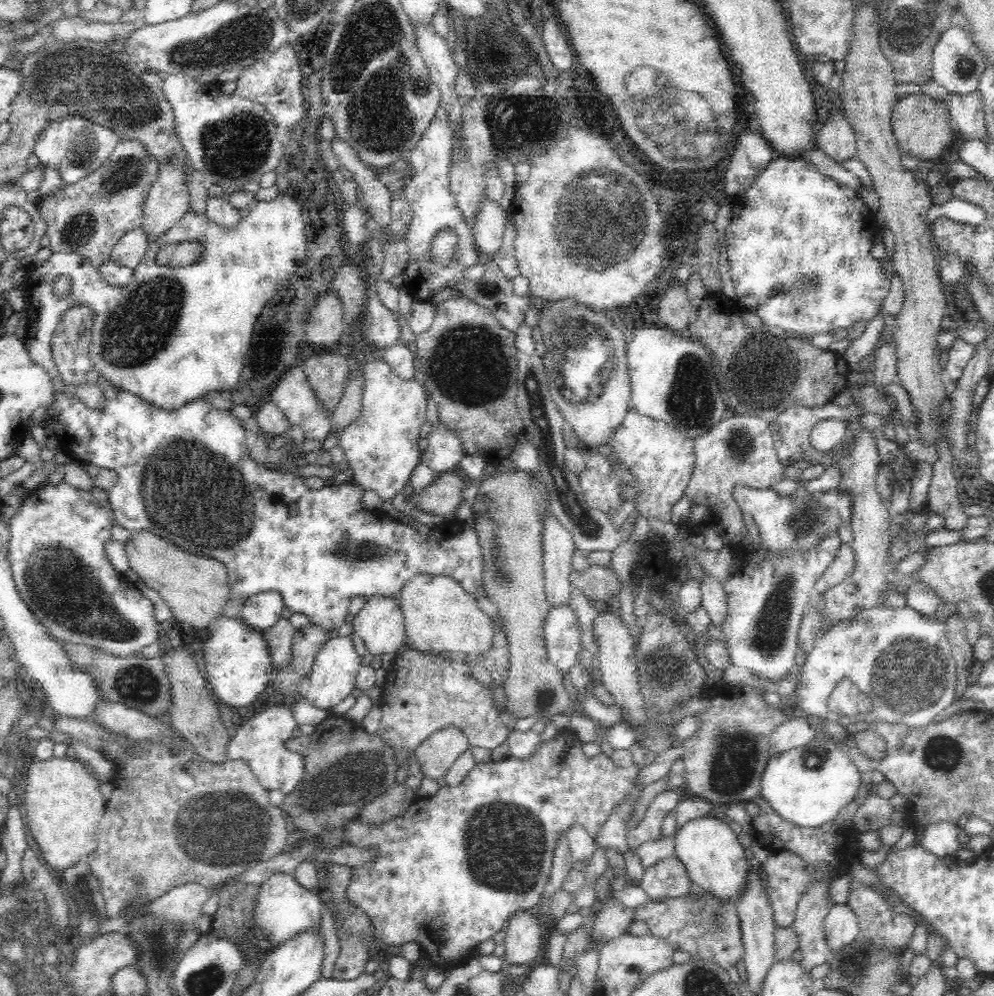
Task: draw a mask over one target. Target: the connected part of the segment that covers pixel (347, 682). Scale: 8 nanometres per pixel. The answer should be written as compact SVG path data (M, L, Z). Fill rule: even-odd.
M336 636L332 640L326 642L326 646L322 648L322 652L318 654L318 658L314 660L314 668L306 680L306 688L304 688L304 700L308 700L312 706L332 712L332 708L336 704L340 704L346 696L356 694L356 676L360 670L362 656L356 654L356 646L350 638L342 638Z

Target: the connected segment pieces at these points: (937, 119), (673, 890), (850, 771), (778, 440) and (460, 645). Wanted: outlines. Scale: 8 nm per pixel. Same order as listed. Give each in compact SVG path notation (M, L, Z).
M912 94L896 100L892 112L892 130L902 156L908 154L922 164L932 164L932 160L938 160L952 142L952 128L954 126L950 120L950 108L944 102L930 100L924 94Z
M678 858L660 860L644 870L640 886L646 890L648 900L658 904L660 900L672 900L688 894L692 888L692 878L688 876L684 864Z
M818 736L804 748L774 754L764 770L760 794L782 820L800 828L820 828L834 822L838 812L854 802L862 784L862 772L838 742L828 736Z
M832 402L826 404L826 406L820 406L820 408L806 408L802 404L794 404L790 408L786 408L772 424L770 424L770 432L772 432L772 438L774 438L774 444L776 444L776 452L778 452L778 460L782 466L790 466L798 460L810 460L812 466L816 464L824 464L826 468L832 466L832 456L830 454L822 454L818 450L812 448L812 442L810 442L810 434L812 430L816 428L816 424L820 420L828 420L828 418L844 418L844 416L852 416L854 412L848 412L850 408L840 408L840 406L834 406Z
M414 576L414 580L410 580L408 584L402 586L402 592L396 596L400 600L400 608L406 620L406 644L410 646L410 650L416 652L424 652L424 654L446 654L446 656L454 656L454 658L474 658L488 652L494 640L494 624L492 618L488 614L484 614L478 606L476 600L478 596L468 594L462 584L454 582L448 576Z

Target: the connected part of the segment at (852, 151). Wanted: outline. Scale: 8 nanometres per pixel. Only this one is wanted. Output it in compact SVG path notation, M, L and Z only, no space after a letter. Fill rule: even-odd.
M840 108L832 112L832 116L826 120L826 124L816 126L814 144L826 156L834 158L834 162L838 162L838 164L842 164L846 160L854 160L856 152L858 152L858 142L856 142L852 124L848 122L846 114Z

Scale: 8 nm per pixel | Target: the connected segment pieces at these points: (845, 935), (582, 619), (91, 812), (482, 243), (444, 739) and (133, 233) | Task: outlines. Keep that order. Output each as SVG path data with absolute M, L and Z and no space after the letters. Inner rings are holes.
M836 904L826 916L826 940L830 952L848 948L852 942L860 940L860 922L848 904Z
M572 588L572 596L570 596L570 608L574 608L574 614L578 616L578 622L580 622L580 630L582 630L582 636L580 636L580 644L582 644L582 650L584 652L592 652L594 656L598 654L598 646L596 646L596 640L594 640L594 618L598 616L598 610L592 606L592 600L588 600L586 594L582 594L578 588Z
M74 758L34 760L28 768L28 786L20 796L26 828L40 846L42 858L56 870L66 870L96 848L96 828L106 814L106 800L100 796L100 780L88 764Z
M488 196L480 202L480 212L474 218L474 240L480 254L486 254L488 260L494 258L494 254L502 246L504 230L506 230L506 210L498 202L492 202Z
M442 728L416 748L414 758L424 778L442 782L448 770L454 766L454 762L468 748L470 748L468 736L460 728Z
M134 228L130 232L126 232L126 236L122 236L122 240L118 240L118 244L112 250L112 262L130 270L136 270L148 250L150 242L146 232L140 228Z

